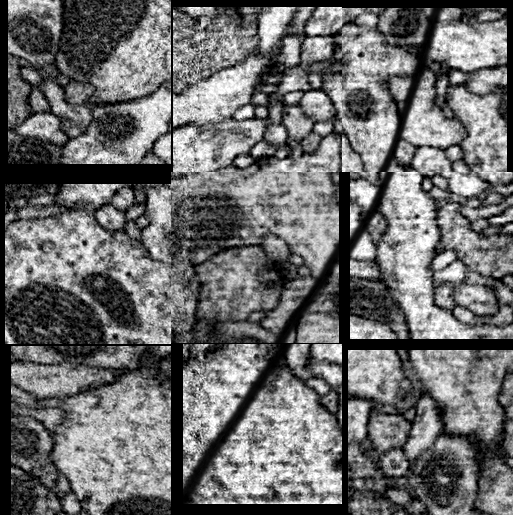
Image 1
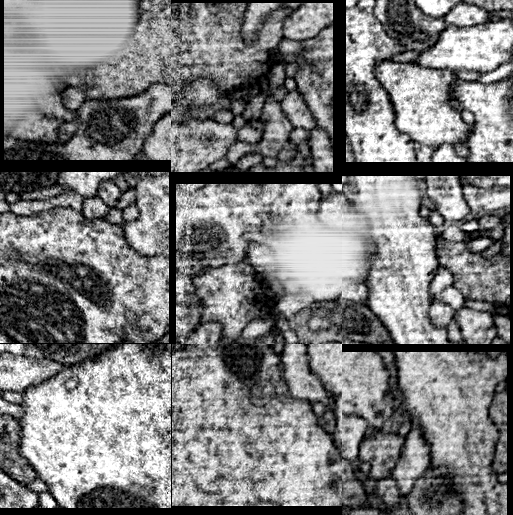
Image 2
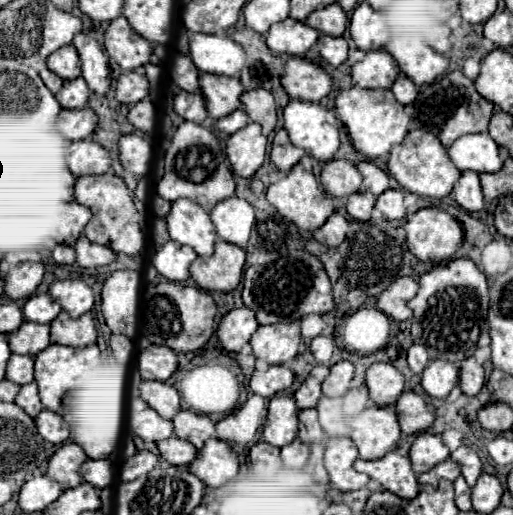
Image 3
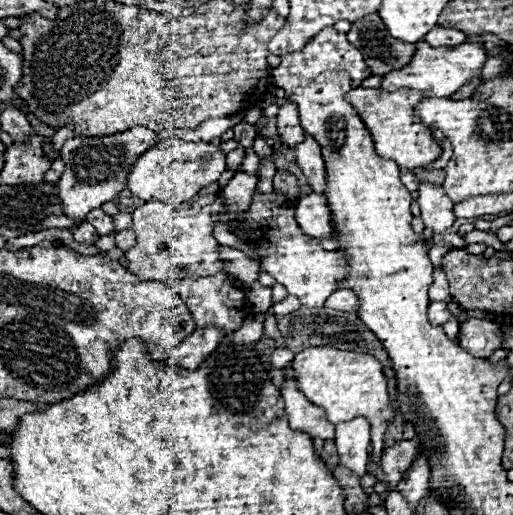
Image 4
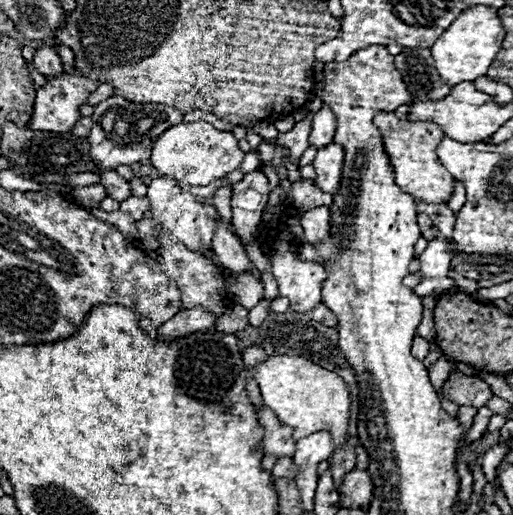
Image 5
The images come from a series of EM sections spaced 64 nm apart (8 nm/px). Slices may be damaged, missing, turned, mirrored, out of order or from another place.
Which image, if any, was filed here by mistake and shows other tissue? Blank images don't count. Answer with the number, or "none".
3

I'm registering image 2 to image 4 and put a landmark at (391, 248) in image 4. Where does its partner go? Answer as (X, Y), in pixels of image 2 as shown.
(397, 237)

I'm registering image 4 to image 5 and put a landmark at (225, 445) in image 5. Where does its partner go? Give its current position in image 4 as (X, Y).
(269, 447)

